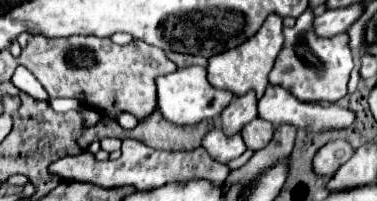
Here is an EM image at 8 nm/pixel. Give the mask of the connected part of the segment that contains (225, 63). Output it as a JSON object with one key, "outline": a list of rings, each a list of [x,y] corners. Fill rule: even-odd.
{"outline":[[[267,16],[265,24],[245,44],[209,58],[207,78],[215,88],[227,88],[237,96],[245,94],[247,90],[255,90],[257,96],[263,96],[265,86],[267,86],[267,74],[271,72],[273,62],[275,62],[281,46],[283,46],[283,22],[281,22],[281,16]]]}

